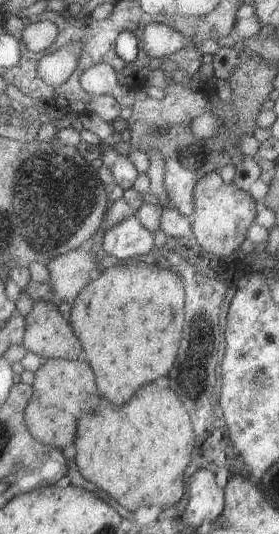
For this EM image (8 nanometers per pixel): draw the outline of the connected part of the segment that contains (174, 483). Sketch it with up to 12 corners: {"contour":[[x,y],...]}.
{"contour":[[46,360],[25,417],[75,443],[127,510],[185,500],[193,424],[175,391],[126,406],[84,360]]}

